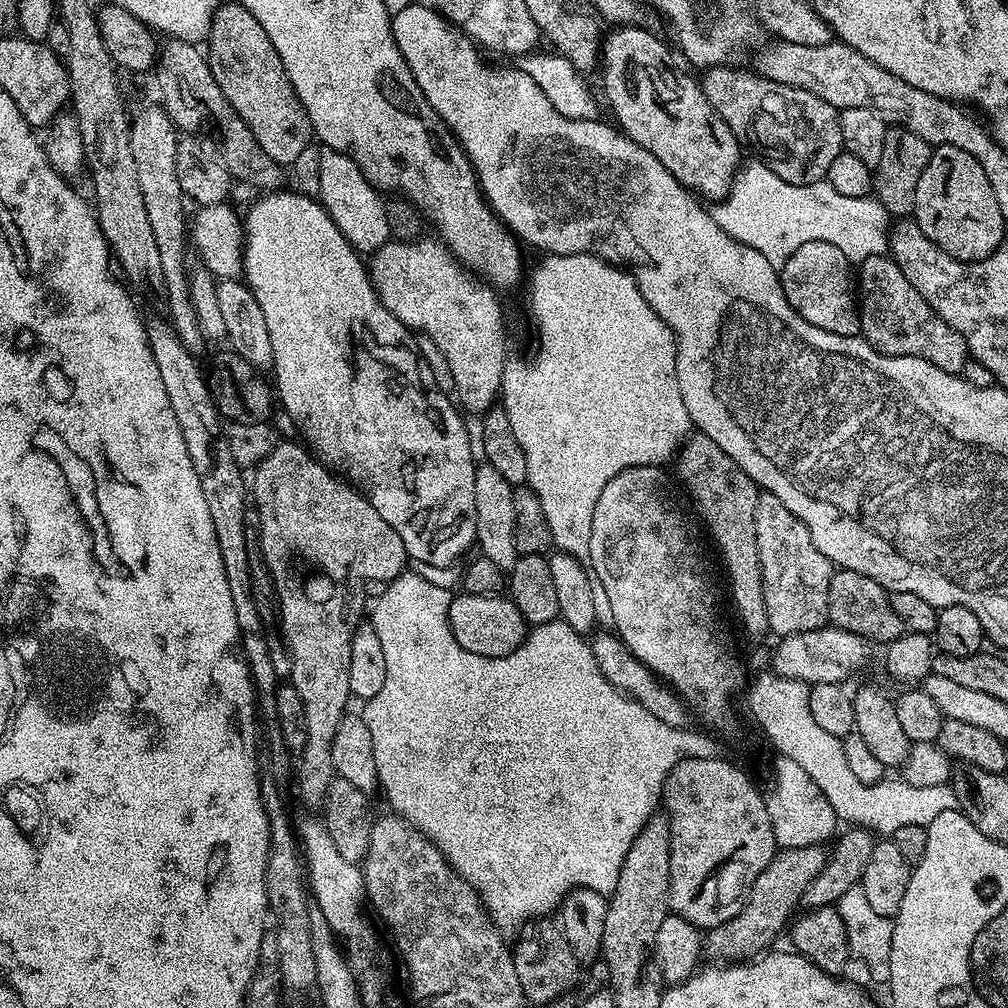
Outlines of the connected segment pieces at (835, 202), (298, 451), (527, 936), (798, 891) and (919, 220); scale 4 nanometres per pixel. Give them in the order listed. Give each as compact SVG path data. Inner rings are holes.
M745 163L737 171L732 191L710 212L716 225L731 240L749 244L762 258L777 266L782 266L806 242L830 242L850 262L882 256L889 251L890 232L886 224L884 228L886 213L879 200L872 196L845 198L827 182L791 184L778 178L767 164L755 163Z
M277 443L272 451L255 466L252 474L252 480L250 476L250 496L251 499L252 496L256 499L256 508L260 511L260 552L264 555L262 564L271 579L271 587L274 589L274 593L276 592L277 598L280 599L280 628L284 631L282 644L290 656L290 662L293 663L290 683L294 686L294 690L298 690L298 698L302 698L302 710L306 714L306 746L302 753L304 761L296 768L296 784L300 787L301 798L310 807L319 809L323 805L328 794L328 788L332 785L334 779L331 760L331 746L334 742L334 734L338 730L340 721L346 715L344 707L347 706L348 700L350 701L348 663L350 662L350 650L352 649L352 633L358 627L356 611L360 608L360 580L384 580L383 582L394 580L405 569L404 560L406 561L406 553L402 546L402 538L398 538L398 534L393 528L386 526L382 514L378 514L378 510L374 510L371 499L357 491L351 483L345 482L343 479L340 479L341 481L335 480L332 477L335 475L325 465L321 464L315 455L310 454L307 447L301 446L299 448L296 444Z
M537 918L519 929L520 936L512 948L514 971L518 974L518 982L522 982L525 1001L532 1000L540 1006L546 1006L551 1000L571 993L576 984L576 975L582 968L577 960L570 942L566 942L564 929L559 923L551 924L548 918Z
M815 844L805 848L786 848L777 851L776 856L770 862L770 866L766 866L766 870L762 870L762 874L758 874L758 878L752 884L752 887L748 889L746 899L741 903L740 911L736 913L736 916L707 933L707 955L709 952L710 955L717 956L720 959L717 961L720 962L748 962L753 958L759 957L761 954L767 953L775 945L772 943L779 938L780 931L783 928L785 931L786 925L793 919L794 913L797 911L797 909L795 910L796 904L798 908L798 905L804 899L806 886L823 870L825 859L825 849Z
M949 144L933 147L930 162L926 162L922 178L918 178L914 219L922 234L955 260L971 262L986 258L1006 239L1006 222L982 166L966 150Z

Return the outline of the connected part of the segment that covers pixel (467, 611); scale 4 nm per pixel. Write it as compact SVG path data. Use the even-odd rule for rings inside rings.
M453 595L449 602L448 620L454 638L463 650L486 656L510 655L525 638L526 625L518 606L507 595Z

